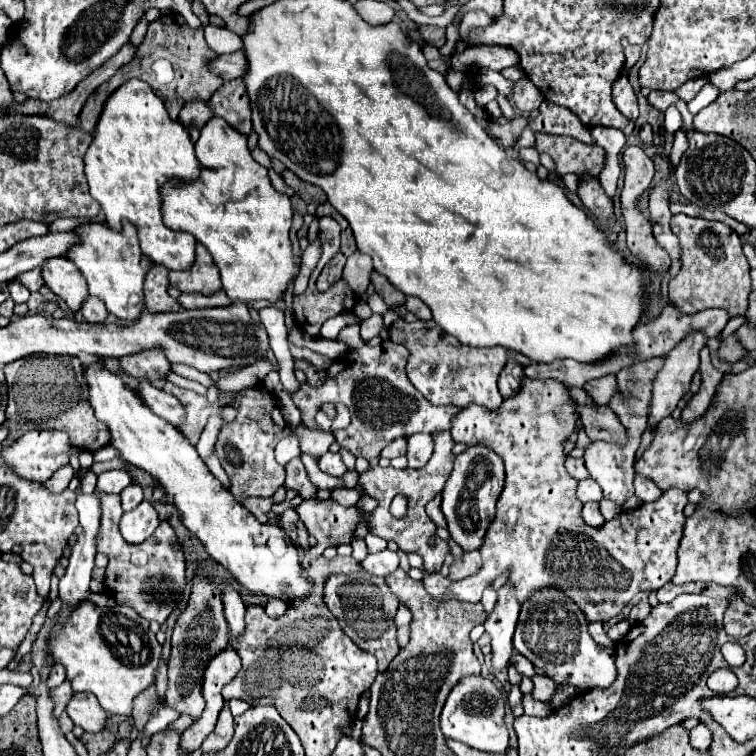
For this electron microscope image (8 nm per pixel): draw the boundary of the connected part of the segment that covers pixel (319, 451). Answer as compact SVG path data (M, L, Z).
M302 426L302 430L298 428L298 432L294 432L294 434L300 436L302 452L308 452L314 458L320 458L330 448L330 444L334 442L332 434L326 434L326 432L320 432L320 430L308 430L304 426Z

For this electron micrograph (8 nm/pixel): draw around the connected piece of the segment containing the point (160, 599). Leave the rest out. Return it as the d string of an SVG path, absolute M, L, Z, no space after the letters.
M102 496L102 528L98 534L98 548L110 558L104 576L106 592L116 600L116 604L126 604L134 608L142 618L164 624L176 604L186 600L190 594L184 574L184 554L170 548L170 540L176 536L176 532L168 522L162 522L150 540L142 544L128 544L118 530L120 514L120 496Z

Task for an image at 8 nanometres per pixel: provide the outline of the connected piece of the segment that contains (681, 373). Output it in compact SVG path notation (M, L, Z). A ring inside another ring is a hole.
M694 332L694 334L688 334L674 350L668 352L664 368L658 372L658 376L654 380L654 388L652 388L652 400L650 400L650 410L648 410L648 424L652 428L660 420L670 416L674 412L676 404L680 402L680 398L690 390L692 376L696 374L698 364L700 364L700 350L706 346L706 342L708 342L708 338L702 332Z

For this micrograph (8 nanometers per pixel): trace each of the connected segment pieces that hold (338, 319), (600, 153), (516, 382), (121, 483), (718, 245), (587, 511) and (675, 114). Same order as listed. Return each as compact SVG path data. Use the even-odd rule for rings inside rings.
M346 312L346 314L334 316L334 318L330 318L330 320L322 326L320 336L322 336L322 338L336 338L342 328L352 326L352 324L356 324L356 322L360 322L360 320L358 320L358 316L356 316L354 312Z
M536 134L536 150L540 154L546 152L554 160L560 176L566 172L598 174L606 162L606 152L600 146L586 146L570 136Z
M508 352L508 364L506 368L502 370L502 376L498 380L498 388L500 388L500 394L504 398L512 398L518 394L520 386L522 386L522 366L518 362L512 360L514 358L514 352Z
M108 470L98 476L96 492L122 492L132 482L126 470Z
M686 214L672 216L672 232L680 240L682 268L670 282L670 302L684 314L696 314L706 308L726 308L730 316L746 314L750 286L750 266L742 254L740 236L724 222L690 218Z
M584 504L584 508L582 508L582 516L584 516L584 522L586 524L590 524L590 526L594 526L594 528L598 528L598 526L602 526L606 520L604 520L604 516L600 514L600 508L598 508L598 504Z
M670 106L664 114L666 114L666 130L668 132L676 132L682 128L682 116L676 106Z

